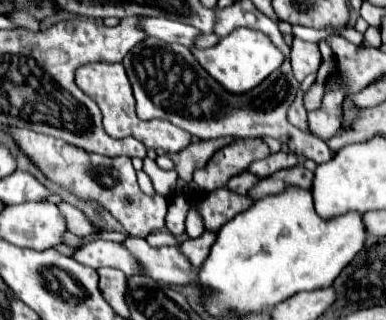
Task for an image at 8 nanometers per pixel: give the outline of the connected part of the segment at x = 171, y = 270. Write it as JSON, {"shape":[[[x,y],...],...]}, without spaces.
{"shape":[[[128,236],[124,240],[124,246],[140,262],[144,276],[150,276],[162,284],[196,282],[196,274],[188,258],[184,258],[176,246],[152,248],[144,238],[134,236]]]}

